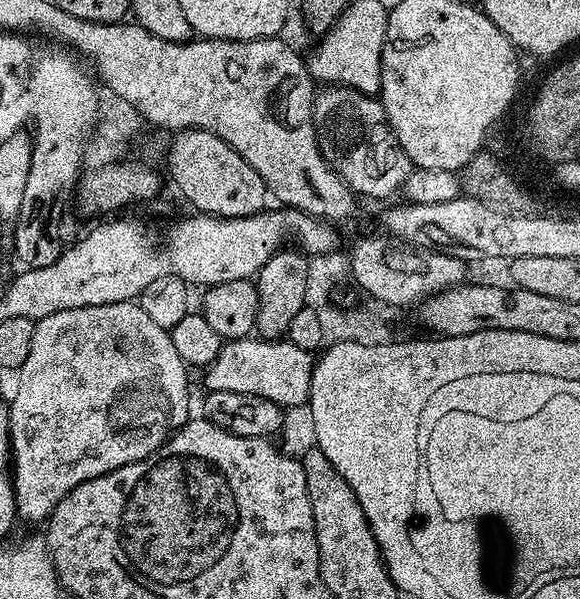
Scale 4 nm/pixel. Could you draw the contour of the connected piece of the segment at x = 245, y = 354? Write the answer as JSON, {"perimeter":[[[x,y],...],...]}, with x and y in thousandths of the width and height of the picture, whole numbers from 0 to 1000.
{"perimeter":[[[450,561],[400,564],[384,569],[369,606],[353,613],[353,649],[455,661],[455,668],[469,668],[488,681],[526,679],[534,668],[534,636],[543,603],[536,586],[510,581],[510,574],[497,568],[467,568]]]}

